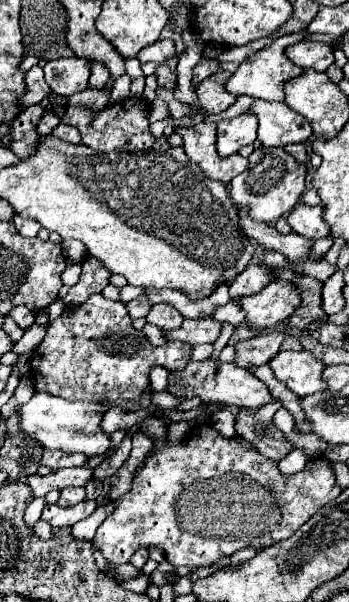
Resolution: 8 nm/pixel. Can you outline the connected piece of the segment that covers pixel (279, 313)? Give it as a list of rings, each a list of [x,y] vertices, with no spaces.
[[[275,280],[267,284],[261,292],[245,296],[241,300],[241,308],[247,314],[247,326],[257,330],[275,328],[277,324],[285,322],[299,304],[299,292],[291,282],[285,280]]]

